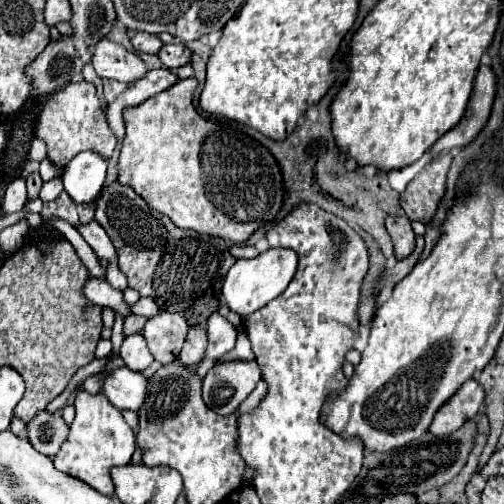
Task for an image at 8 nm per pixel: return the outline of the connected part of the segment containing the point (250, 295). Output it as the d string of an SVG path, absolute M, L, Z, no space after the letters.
M270 248L256 256L254 260L236 260L236 264L228 270L222 286L222 298L228 304L232 312L246 318L248 314L264 308L268 302L272 302L292 280L296 272L298 256L292 250L286 248Z

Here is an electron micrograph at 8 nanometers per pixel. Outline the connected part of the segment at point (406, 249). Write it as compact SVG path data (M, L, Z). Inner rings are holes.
M404 214L388 216L386 218L386 230L388 230L388 234L394 242L396 260L410 256L412 250L414 250L414 232L412 232L408 216L404 216Z

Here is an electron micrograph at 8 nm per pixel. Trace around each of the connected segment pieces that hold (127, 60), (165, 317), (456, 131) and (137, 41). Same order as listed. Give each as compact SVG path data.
M106 38L92 44L90 52L92 52L92 66L100 78L136 82L146 74L146 66L138 54Z
M162 312L146 322L142 336L146 338L152 356L162 364L170 364L178 358L180 348L186 340L186 332L188 324L180 314Z
M480 66L474 82L474 92L470 96L462 120L432 146L432 152L442 154L456 146L468 146L486 126L492 112L494 96L496 96L496 74L492 66Z
M136 32L130 42L136 52L144 52L144 54L158 54L158 50L162 48L162 42L158 40L158 36L148 32Z

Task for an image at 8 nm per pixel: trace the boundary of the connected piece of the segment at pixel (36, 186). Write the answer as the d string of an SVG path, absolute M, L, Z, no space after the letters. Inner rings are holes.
M34 172L26 178L26 182L28 182L28 200L32 200L34 194L38 194L40 188L42 188L42 178L40 178L38 172Z

